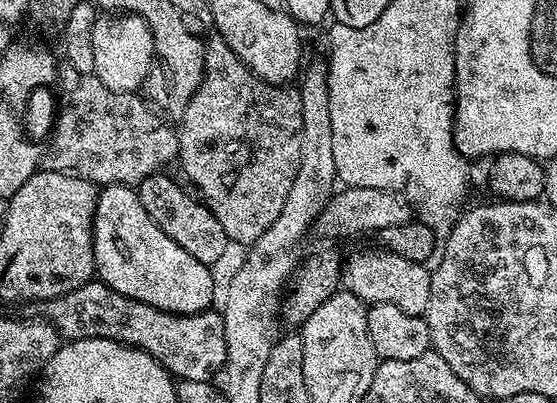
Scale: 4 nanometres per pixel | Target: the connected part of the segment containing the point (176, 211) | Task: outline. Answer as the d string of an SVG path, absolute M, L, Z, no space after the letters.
M163 175L145 178L137 186L141 206L145 206L145 214L149 214L149 218L153 218L153 222L157 222L157 226L161 226L161 230L165 230L165 234L169 234L169 238L173 238L173 242L181 246L181 250L193 254L197 262L215 266L229 249L229 241L225 230L221 230L221 222L213 218L202 199L196 198L186 187L183 189L177 181Z

